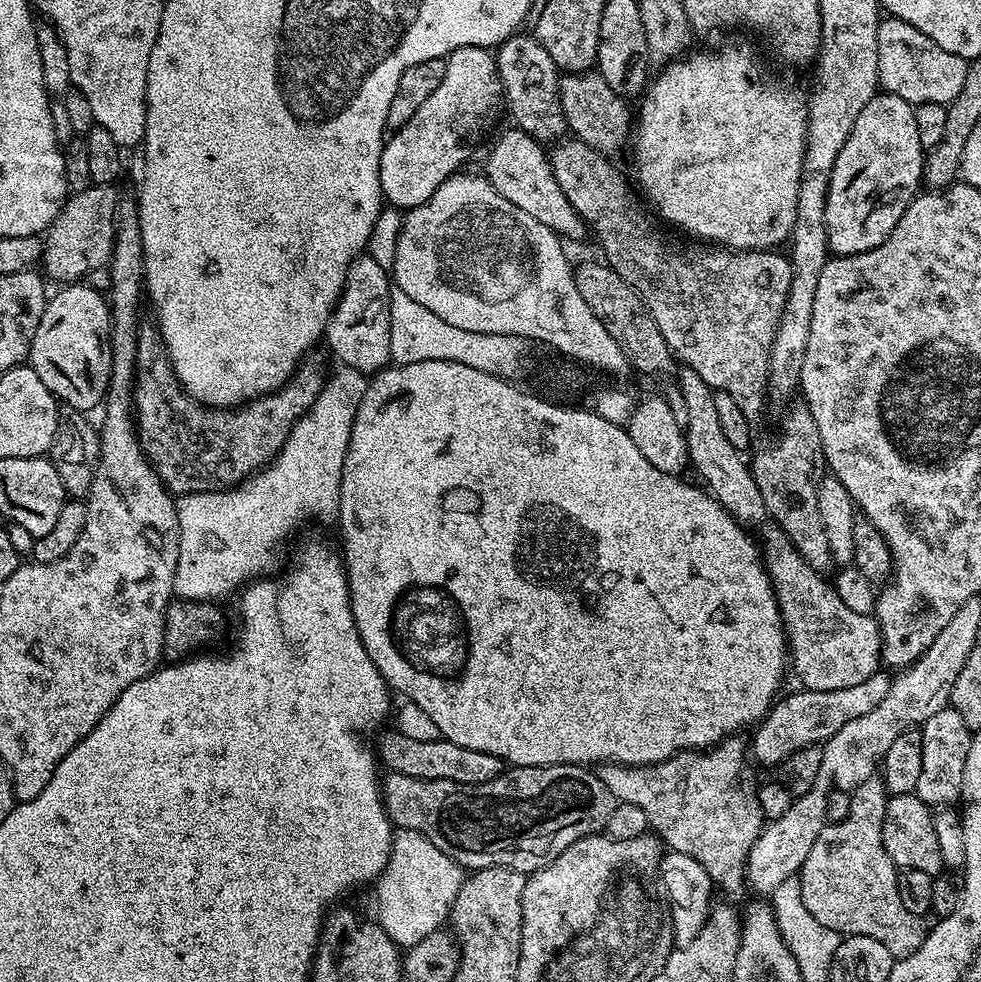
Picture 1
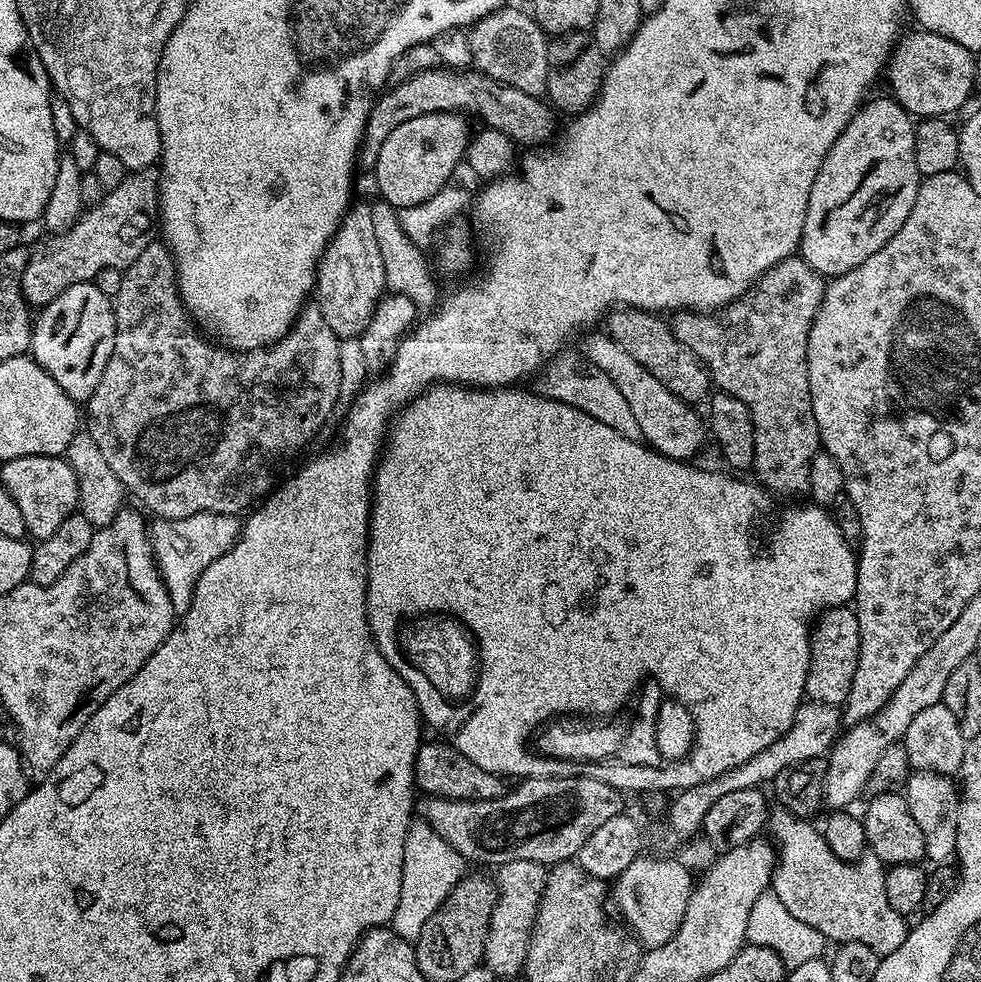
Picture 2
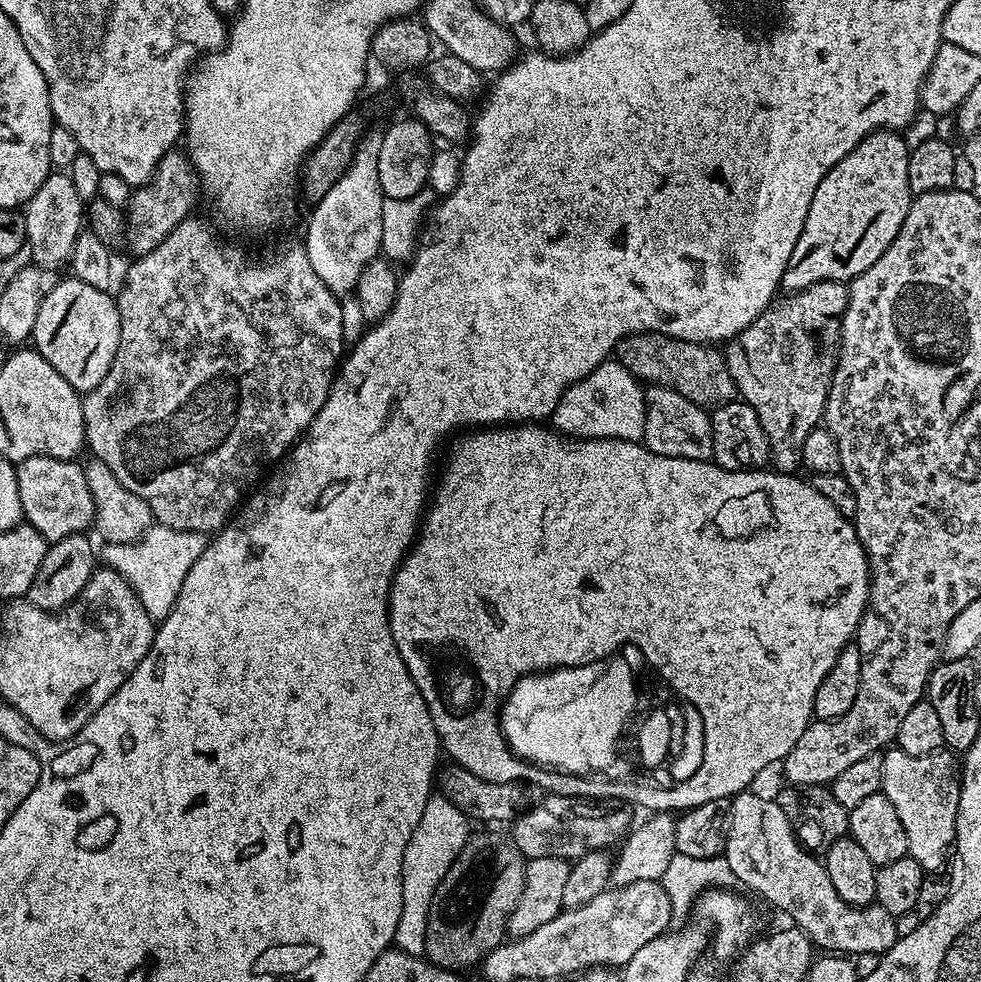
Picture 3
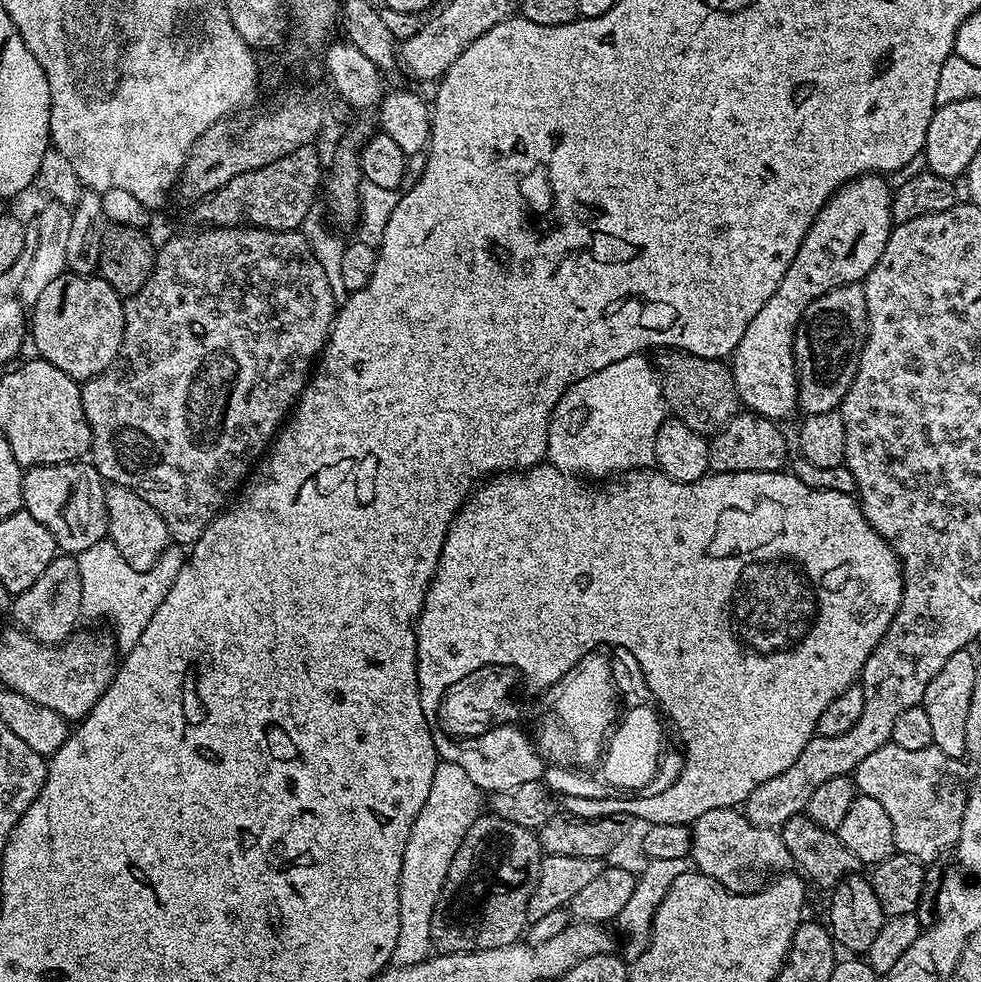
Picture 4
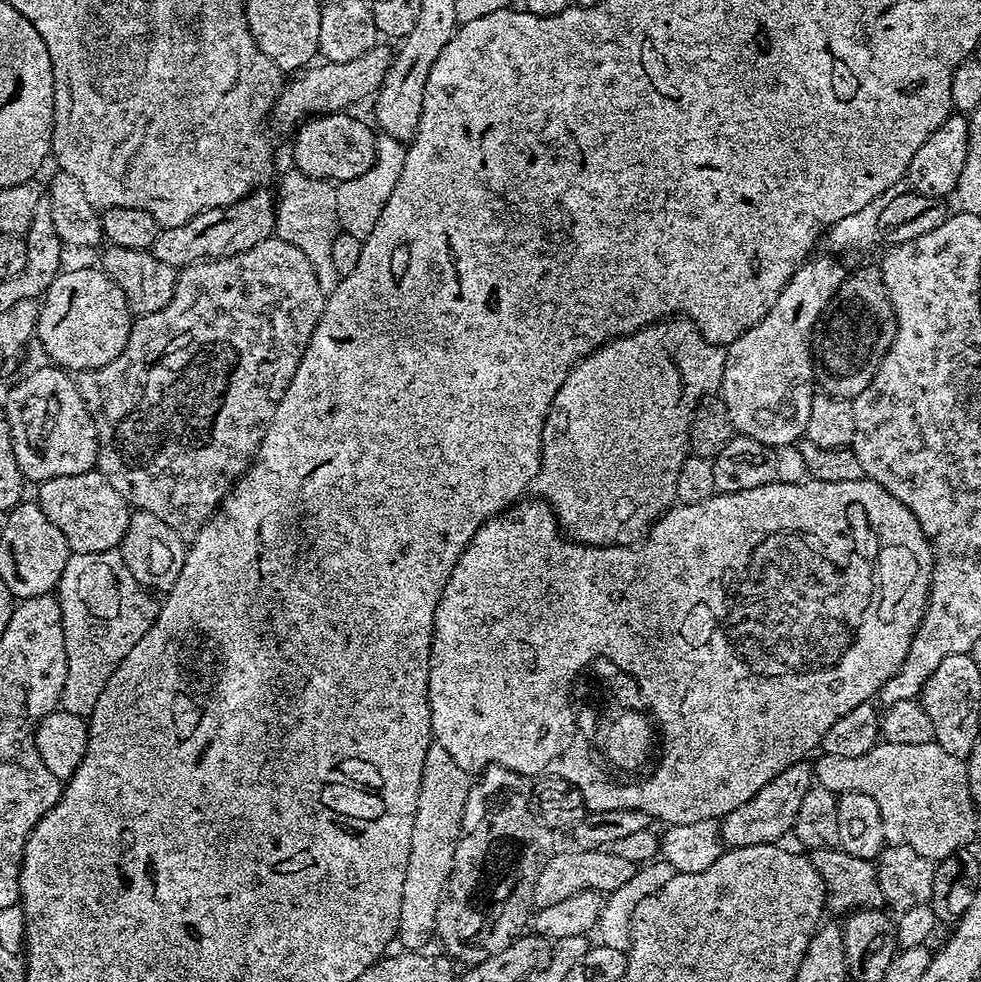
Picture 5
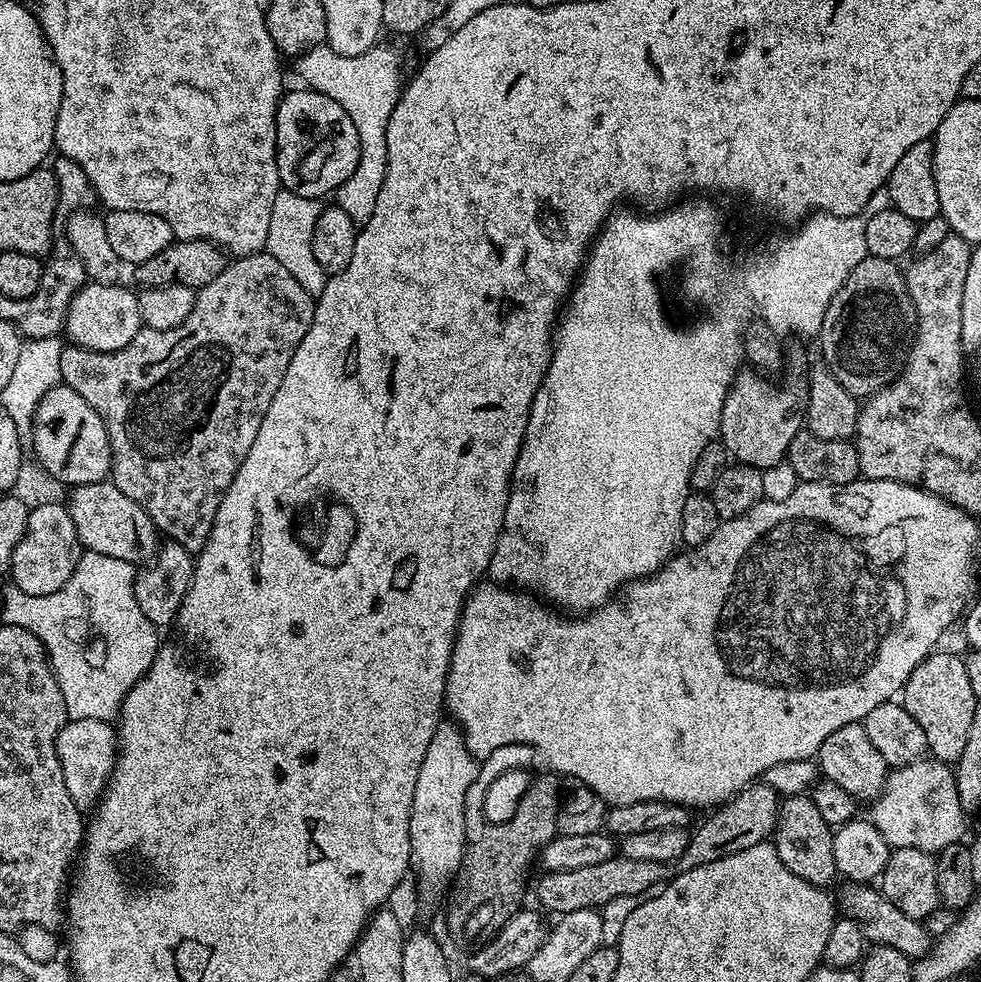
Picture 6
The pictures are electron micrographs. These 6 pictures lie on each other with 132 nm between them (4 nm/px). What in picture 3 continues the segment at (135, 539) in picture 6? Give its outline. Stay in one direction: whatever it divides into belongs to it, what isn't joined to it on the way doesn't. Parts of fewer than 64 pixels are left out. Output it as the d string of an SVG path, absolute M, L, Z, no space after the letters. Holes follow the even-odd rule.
M35 456L19 461L16 464L16 473L18 474L18 495L22 498L24 519L31 528L38 530L38 534L42 534L45 540L51 542L66 538L70 534L87 533L93 527L96 518L94 498L90 498L90 486L86 486L86 474L76 460Z

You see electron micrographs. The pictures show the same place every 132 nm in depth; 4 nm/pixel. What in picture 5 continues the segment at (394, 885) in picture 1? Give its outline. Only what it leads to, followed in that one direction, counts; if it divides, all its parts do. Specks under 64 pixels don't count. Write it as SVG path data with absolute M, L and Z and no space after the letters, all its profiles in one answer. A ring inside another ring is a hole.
M434 742L426 750L414 814L414 834L410 838L410 862L406 862L406 882L402 882L402 914L396 931L401 949L420 950L428 939L433 939L438 906L444 897L444 887L454 862L454 850L462 835L462 814L472 783L469 773L464 772L462 766L458 766L458 762L442 750L442 746Z

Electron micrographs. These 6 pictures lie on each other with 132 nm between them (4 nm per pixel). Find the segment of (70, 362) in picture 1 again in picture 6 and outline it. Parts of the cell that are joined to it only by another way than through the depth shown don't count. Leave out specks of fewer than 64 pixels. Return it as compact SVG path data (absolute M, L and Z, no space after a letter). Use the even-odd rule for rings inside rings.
M85 283L79 294L72 299L68 307L68 317L64 319L63 331L73 345L77 348L94 350L95 352L117 352L122 350L132 341L134 334L138 334L142 327L140 322L140 311L138 310L138 295L128 288L123 288L123 283L94 284Z

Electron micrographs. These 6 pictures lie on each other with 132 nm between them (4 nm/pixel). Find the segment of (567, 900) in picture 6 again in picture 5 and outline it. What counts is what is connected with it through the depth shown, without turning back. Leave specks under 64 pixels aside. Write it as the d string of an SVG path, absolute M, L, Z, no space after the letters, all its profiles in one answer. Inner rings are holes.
M610 850L571 851L557 851L546 862L546 866L542 866L542 874L538 874L538 882L534 882L534 894L532 895L532 903L536 908L554 906L579 892L607 894L618 890L622 882L630 882L630 878L634 878L638 867L626 858L618 858L618 854Z

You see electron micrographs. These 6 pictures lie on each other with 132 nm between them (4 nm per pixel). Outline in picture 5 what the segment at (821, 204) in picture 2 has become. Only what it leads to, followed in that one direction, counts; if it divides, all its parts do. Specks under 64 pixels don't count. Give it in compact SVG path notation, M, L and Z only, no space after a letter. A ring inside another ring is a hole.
M831 255L815 256L805 260L793 273L782 294L778 294L778 302L770 306L770 314L766 314L762 322L750 326L750 330L743 332L733 344L727 345L724 354L718 399L726 406L733 433L754 438L754 442L762 442L773 450L784 448L787 444L795 445L804 436L806 422L810 422L810 402L816 379L812 369L812 333L816 331L818 318L842 286L846 275L846 268L831 260L836 258Z

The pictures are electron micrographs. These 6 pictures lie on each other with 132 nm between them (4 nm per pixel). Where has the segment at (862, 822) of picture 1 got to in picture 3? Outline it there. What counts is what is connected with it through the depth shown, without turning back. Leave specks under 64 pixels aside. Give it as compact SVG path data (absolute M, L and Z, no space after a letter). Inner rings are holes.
M745 790L731 797L726 808L722 855L737 881L741 880L750 891L785 912L792 919L789 921L805 932L817 949L855 958L862 954L880 956L895 946L897 917L875 902L867 908L851 908L842 902L830 882L830 874L826 874L823 859L802 847L775 799L767 800L756 790Z

